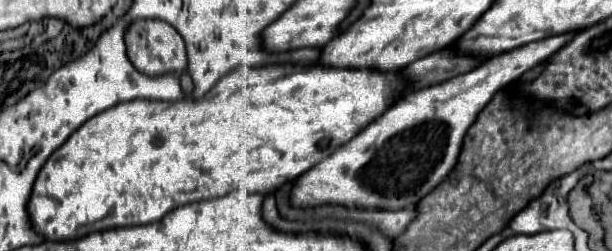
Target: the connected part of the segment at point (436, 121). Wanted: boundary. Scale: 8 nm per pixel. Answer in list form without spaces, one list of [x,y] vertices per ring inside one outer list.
[[[562,34],[562,38],[546,38],[546,42],[530,42],[530,46],[520,46],[518,50],[486,58],[466,74],[402,96],[400,102],[382,114],[382,118],[376,118],[366,126],[358,138],[340,146],[330,158],[302,174],[302,178],[296,178],[294,188],[290,190],[290,204],[344,204],[398,210],[420,202],[450,174],[466,130],[490,98],[518,80],[526,70],[554,56],[574,36],[576,34]]]

